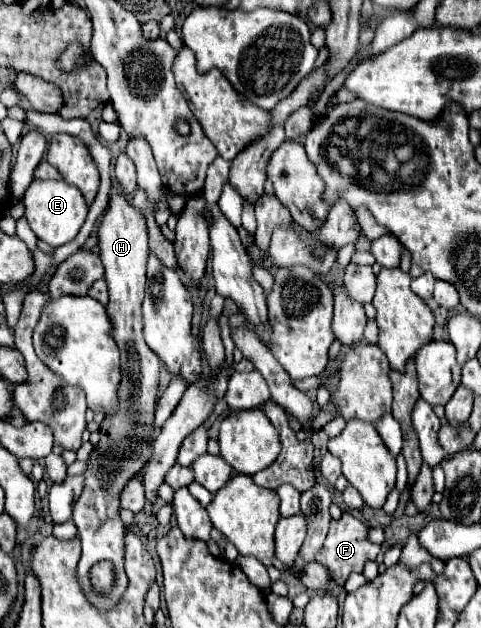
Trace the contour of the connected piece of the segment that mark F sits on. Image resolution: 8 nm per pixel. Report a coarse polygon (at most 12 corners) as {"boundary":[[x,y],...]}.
{"boundary":[[359,517],[331,523],[325,549],[316,555],[339,587],[377,559]]}

